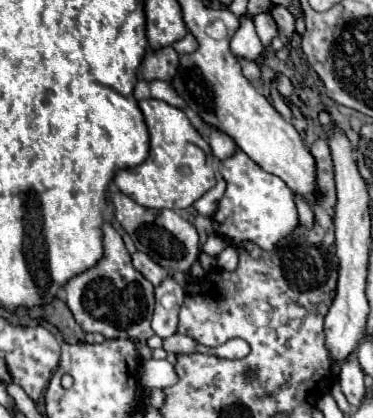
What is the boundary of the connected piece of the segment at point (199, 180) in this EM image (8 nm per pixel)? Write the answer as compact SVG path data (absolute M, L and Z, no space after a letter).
M154 98L140 100L138 106L150 132L150 156L136 168L116 172L114 184L120 188L120 192L146 208L180 210L192 206L216 184L214 156L212 152L208 152L210 146L204 144L204 138L198 134L198 130L190 124L180 108Z

